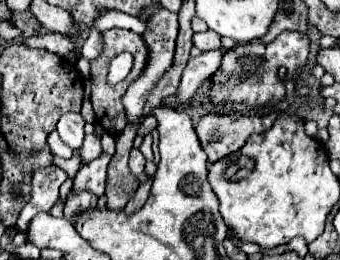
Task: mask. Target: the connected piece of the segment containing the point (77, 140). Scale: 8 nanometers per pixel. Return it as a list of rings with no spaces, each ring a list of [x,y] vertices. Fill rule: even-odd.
[[[67,112],[59,118],[57,122],[57,132],[59,132],[59,138],[73,150],[79,150],[81,144],[83,144],[83,138],[85,138],[85,120],[81,114],[77,112]]]

